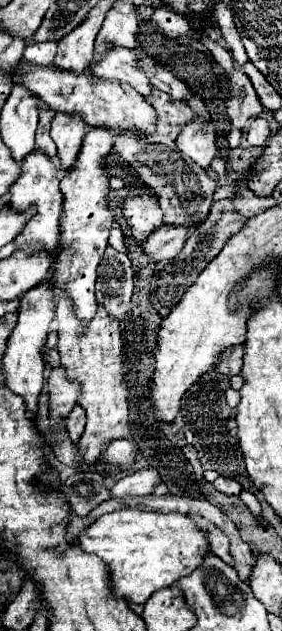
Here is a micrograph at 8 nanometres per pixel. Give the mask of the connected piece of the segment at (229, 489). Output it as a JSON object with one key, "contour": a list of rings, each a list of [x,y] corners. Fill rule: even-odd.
{"contour":[[[217,477],[213,481],[213,487],[223,495],[239,495],[241,493],[241,485],[229,477]]]}

